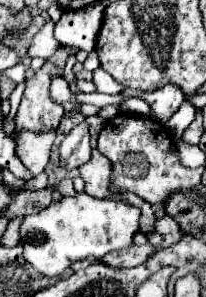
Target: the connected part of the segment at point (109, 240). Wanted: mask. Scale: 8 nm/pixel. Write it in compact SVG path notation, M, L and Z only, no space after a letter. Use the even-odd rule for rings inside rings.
M77 194L53 202L39 214L31 214L21 226L23 258L41 274L59 276L77 260L99 260L113 250L121 250L133 244L133 236L139 232L141 210L127 204L121 198L91 198L89 194Z

